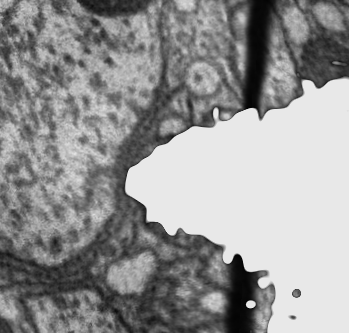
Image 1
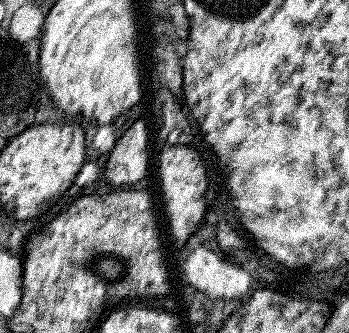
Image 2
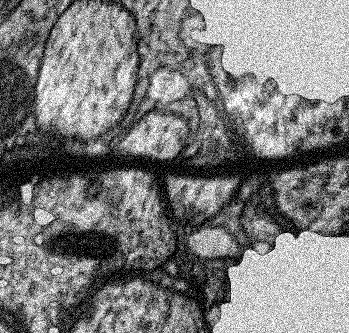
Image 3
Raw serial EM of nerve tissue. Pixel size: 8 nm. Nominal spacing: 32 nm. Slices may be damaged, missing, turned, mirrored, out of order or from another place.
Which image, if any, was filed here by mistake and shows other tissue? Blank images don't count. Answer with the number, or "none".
none

